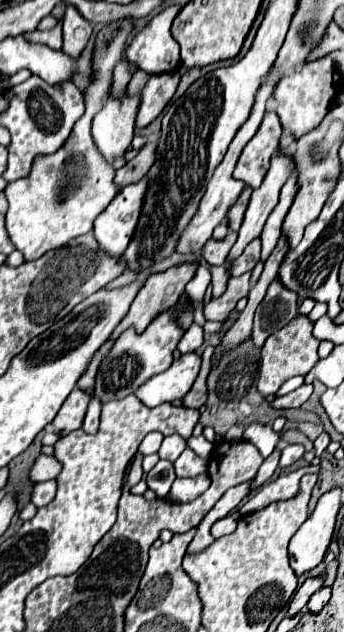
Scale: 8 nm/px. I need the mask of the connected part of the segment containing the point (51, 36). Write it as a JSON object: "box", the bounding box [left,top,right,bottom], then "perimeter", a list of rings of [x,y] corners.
{"box":[24,20,63,50],"perimeter":[[[59,20],[58,24],[52,30],[34,30],[34,32],[24,34],[24,36],[26,36],[28,40],[32,40],[32,42],[50,46],[52,50],[60,50],[63,45],[62,20]]]}

